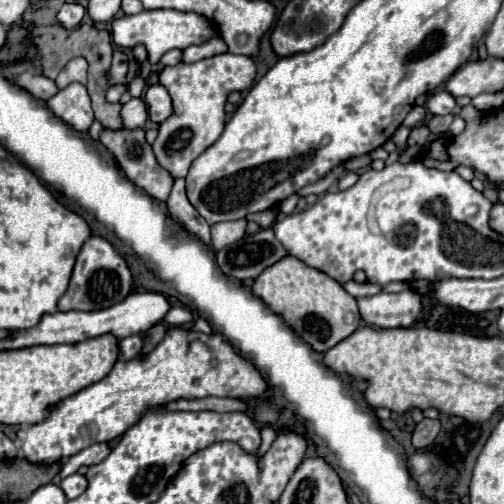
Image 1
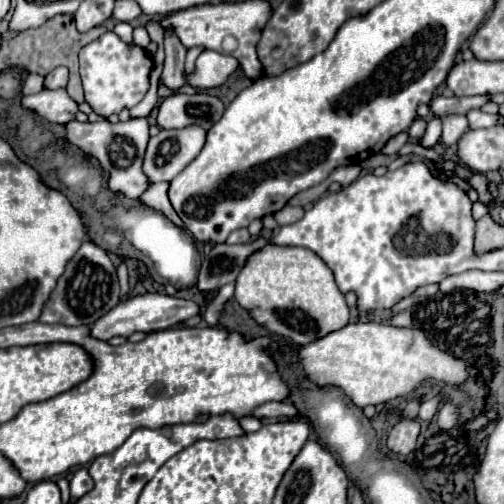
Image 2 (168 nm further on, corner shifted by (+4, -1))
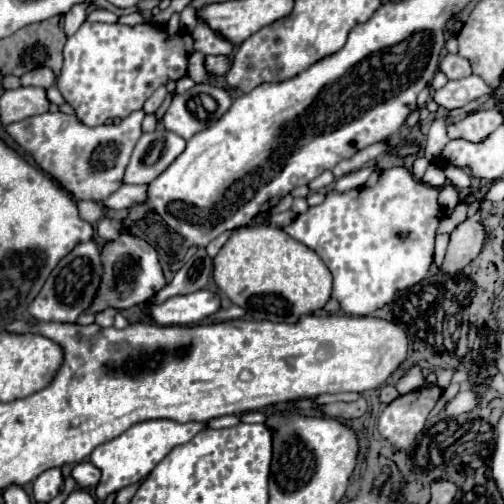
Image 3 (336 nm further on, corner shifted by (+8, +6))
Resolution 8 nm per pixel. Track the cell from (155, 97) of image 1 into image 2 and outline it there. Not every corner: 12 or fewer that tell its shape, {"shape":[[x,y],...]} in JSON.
{"shape":[[212,92],[172,94],[158,126],[210,130],[224,114]]}

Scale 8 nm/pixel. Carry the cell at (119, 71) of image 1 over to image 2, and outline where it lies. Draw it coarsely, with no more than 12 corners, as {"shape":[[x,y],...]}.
{"shape":[[112,30],[78,52],[84,98],[104,118],[150,88],[152,56]]}

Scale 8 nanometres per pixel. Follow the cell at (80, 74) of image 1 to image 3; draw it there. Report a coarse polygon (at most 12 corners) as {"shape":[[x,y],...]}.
{"shape":[[40,67],[22,75],[22,85],[52,85],[52,69]]}

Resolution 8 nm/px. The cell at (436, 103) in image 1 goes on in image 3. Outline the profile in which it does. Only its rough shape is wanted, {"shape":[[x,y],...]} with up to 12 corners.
{"shape":[[478,77],[448,81],[434,101],[452,111],[492,93]]}

